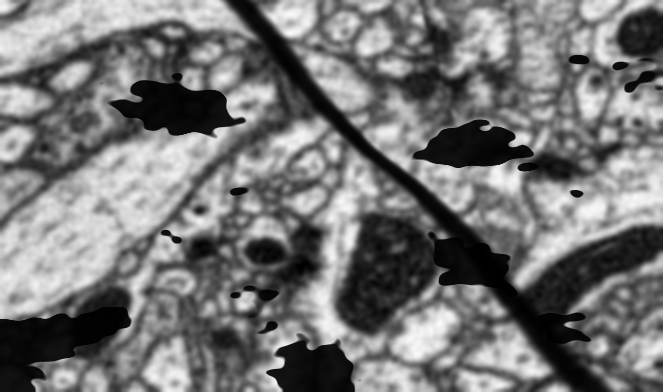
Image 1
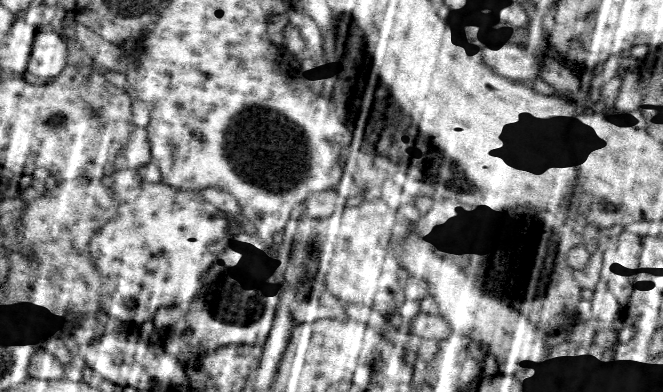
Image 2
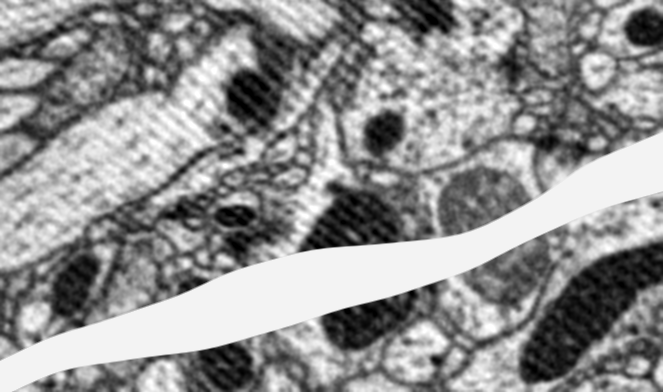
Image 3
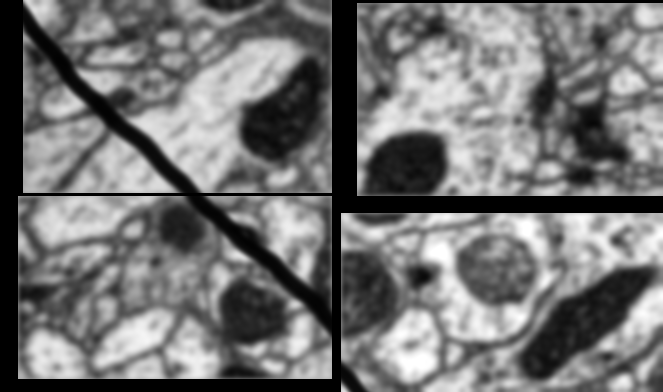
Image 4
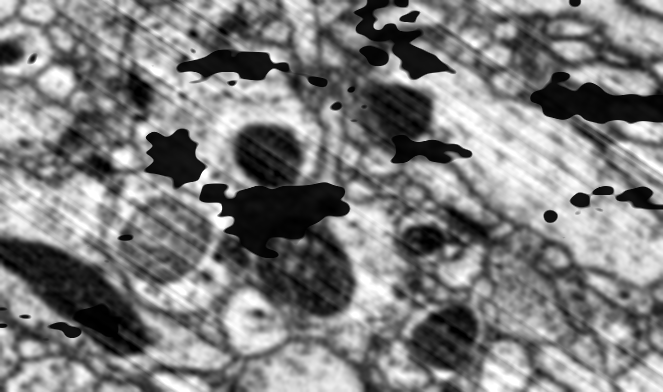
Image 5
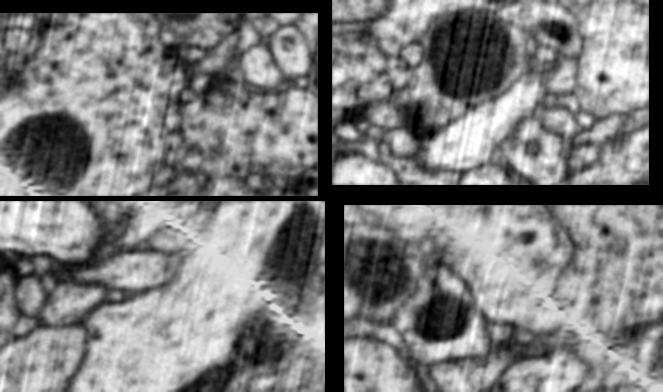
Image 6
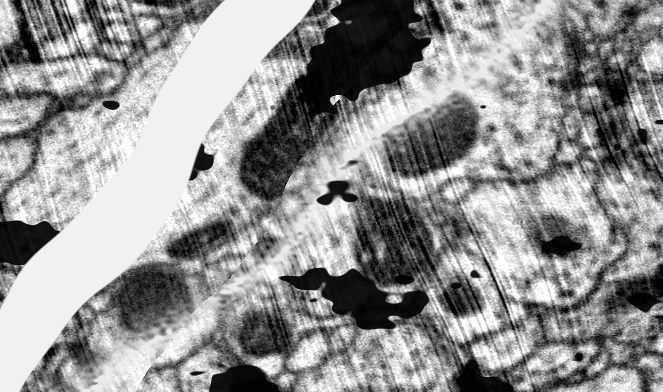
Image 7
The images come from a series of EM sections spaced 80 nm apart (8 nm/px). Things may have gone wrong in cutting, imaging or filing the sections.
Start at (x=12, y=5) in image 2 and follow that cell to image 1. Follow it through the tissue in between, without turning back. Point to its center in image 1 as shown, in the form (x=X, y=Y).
(x=594, y=7)

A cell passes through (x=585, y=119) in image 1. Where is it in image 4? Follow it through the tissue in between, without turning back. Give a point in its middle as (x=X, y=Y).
(x=626, y=82)

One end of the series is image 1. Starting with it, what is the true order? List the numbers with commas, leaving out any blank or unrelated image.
1, 3, 5, 4, 7, 6, 2

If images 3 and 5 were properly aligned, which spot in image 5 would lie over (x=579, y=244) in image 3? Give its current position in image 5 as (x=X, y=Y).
(x=86, y=235)

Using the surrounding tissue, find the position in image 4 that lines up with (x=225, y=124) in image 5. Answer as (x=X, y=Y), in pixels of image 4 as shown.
(x=449, y=140)

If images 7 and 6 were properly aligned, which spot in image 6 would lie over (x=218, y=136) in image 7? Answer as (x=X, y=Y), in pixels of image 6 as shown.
(x=218, y=298)

